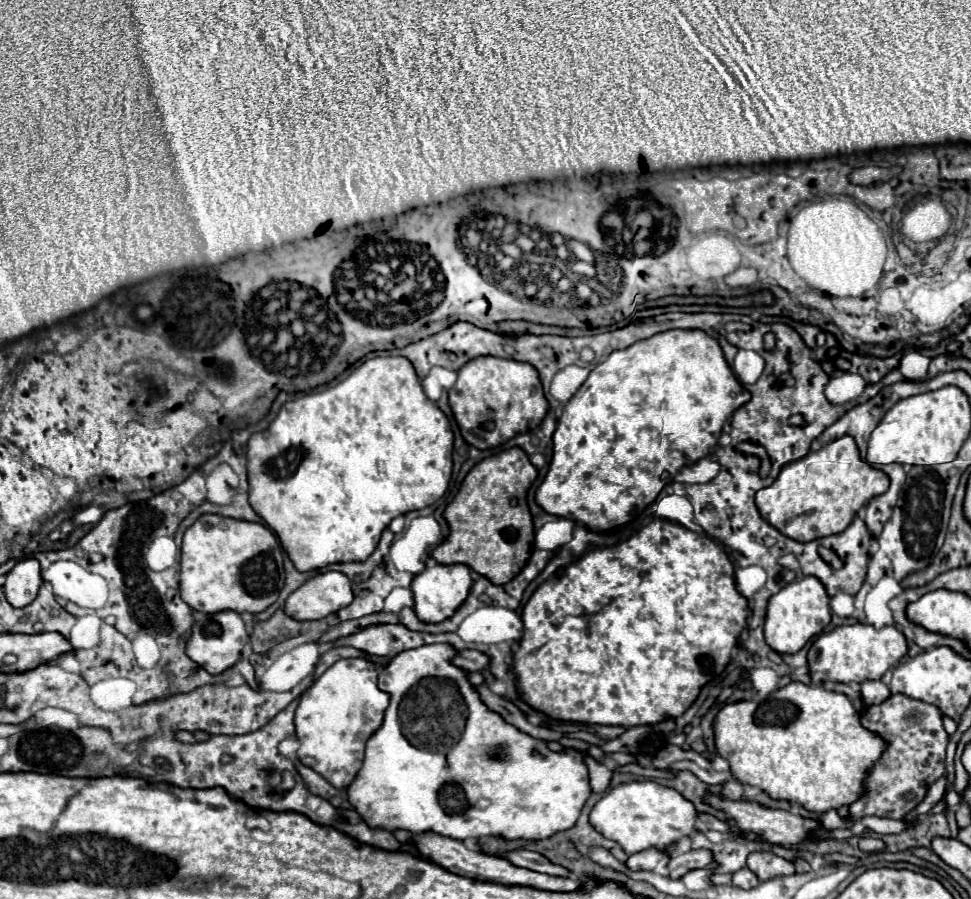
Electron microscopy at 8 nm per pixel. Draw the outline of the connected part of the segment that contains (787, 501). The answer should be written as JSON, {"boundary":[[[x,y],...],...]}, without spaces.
{"boundary":[[[844,435],[818,451],[810,451],[802,459],[786,463],[776,481],[756,493],[756,507],[760,515],[786,537],[814,541],[844,531],[858,509],[864,507],[872,495],[882,495],[886,489],[888,475],[862,461],[856,441]]]}

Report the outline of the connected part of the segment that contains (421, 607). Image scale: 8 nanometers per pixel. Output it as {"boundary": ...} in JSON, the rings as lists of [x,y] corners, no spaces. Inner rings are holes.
{"boundary":[[[436,563],[434,567],[426,567],[422,573],[414,575],[410,583],[410,589],[414,595],[414,611],[426,623],[440,623],[448,619],[448,615],[452,615],[456,607],[460,607],[460,603],[468,597],[470,587],[472,587],[470,569],[462,563],[454,563],[454,565]]]}

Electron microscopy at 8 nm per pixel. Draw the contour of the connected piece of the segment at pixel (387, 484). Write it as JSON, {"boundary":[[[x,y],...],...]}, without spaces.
{"boundary":[[[372,357],[372,359],[366,359],[360,367],[356,367],[338,385],[324,389],[320,393],[304,395],[294,401],[286,401],[280,407],[278,415],[268,425],[268,429],[254,433],[248,439],[248,453],[246,453],[248,483],[250,483],[248,499],[250,499],[252,509],[278,535],[284,551],[288,553],[290,561],[294,563],[294,567],[298,571],[314,571],[314,569],[322,569],[332,563],[344,563],[344,561],[364,561],[376,549],[376,543],[378,543],[384,527],[388,527],[388,523],[394,517],[404,515],[408,511],[424,509],[424,507],[436,503],[446,493],[448,483],[450,483],[450,475],[452,475],[452,441],[454,441],[454,435],[450,431],[448,417],[438,409],[438,405],[434,401],[430,401],[426,397],[426,393],[422,389],[422,381],[418,379],[412,363],[404,357]]]}

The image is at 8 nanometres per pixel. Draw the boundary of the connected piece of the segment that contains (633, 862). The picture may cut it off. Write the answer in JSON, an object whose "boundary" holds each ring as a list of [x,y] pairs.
{"boundary":[[[674,843],[674,845],[668,845],[668,847],[664,847],[664,849],[652,847],[652,849],[646,849],[646,851],[640,851],[640,853],[630,855],[628,861],[626,861],[626,865],[628,865],[632,871],[638,871],[638,869],[650,869],[650,871],[652,871],[652,869],[658,865],[660,859],[670,857],[674,851],[676,851],[676,843]]]}

